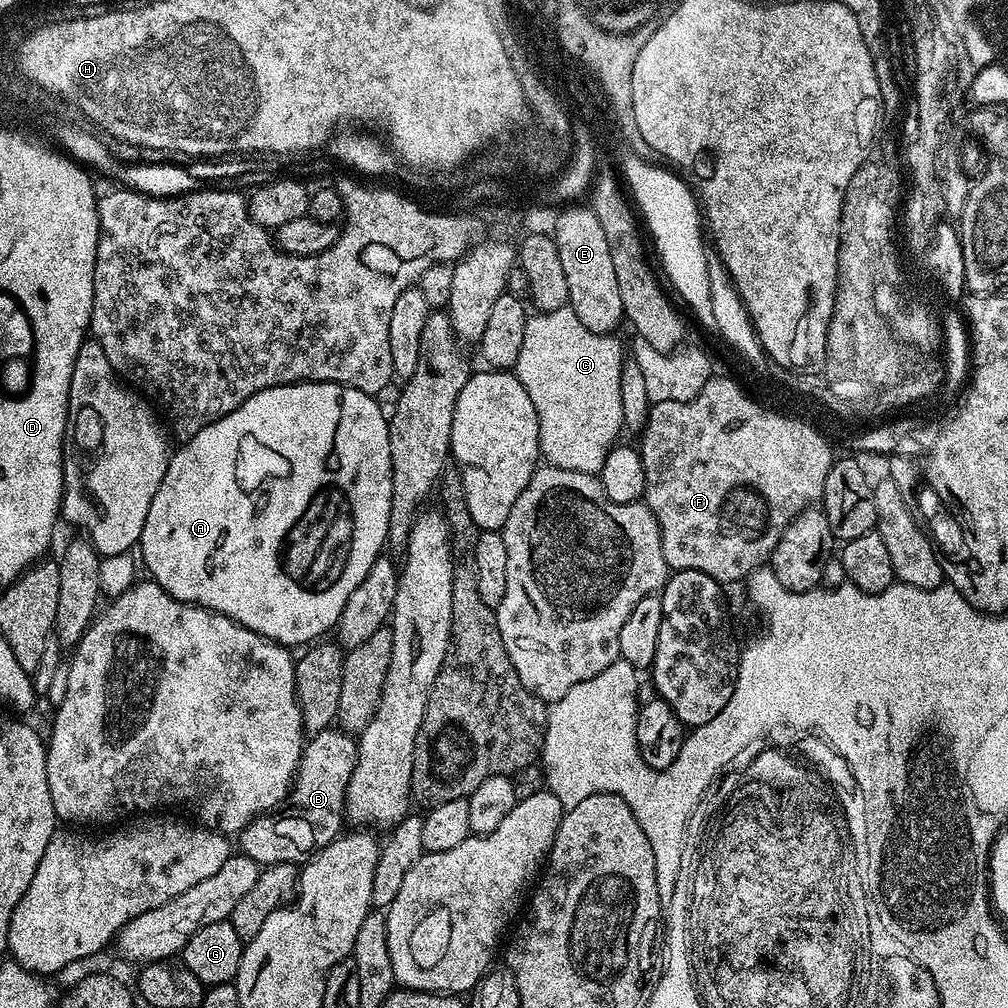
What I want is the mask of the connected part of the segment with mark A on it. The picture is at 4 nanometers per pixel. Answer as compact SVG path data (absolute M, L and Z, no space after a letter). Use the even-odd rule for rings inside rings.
M283 384L246 398L242 406L198 430L194 438L183 441L180 449L171 453L162 486L158 486L158 494L154 494L154 502L150 502L150 514L146 514L146 526L142 526L138 552L144 555L147 575L174 598L187 604L197 604L200 608L209 608L212 612L221 612L223 616L229 616L278 644L308 646L319 641L323 632L331 633L340 621L350 594L358 590L370 566L374 566L376 559L385 551L388 538L392 497L390 434L388 416L376 400L379 399L375 395L344 384Z

